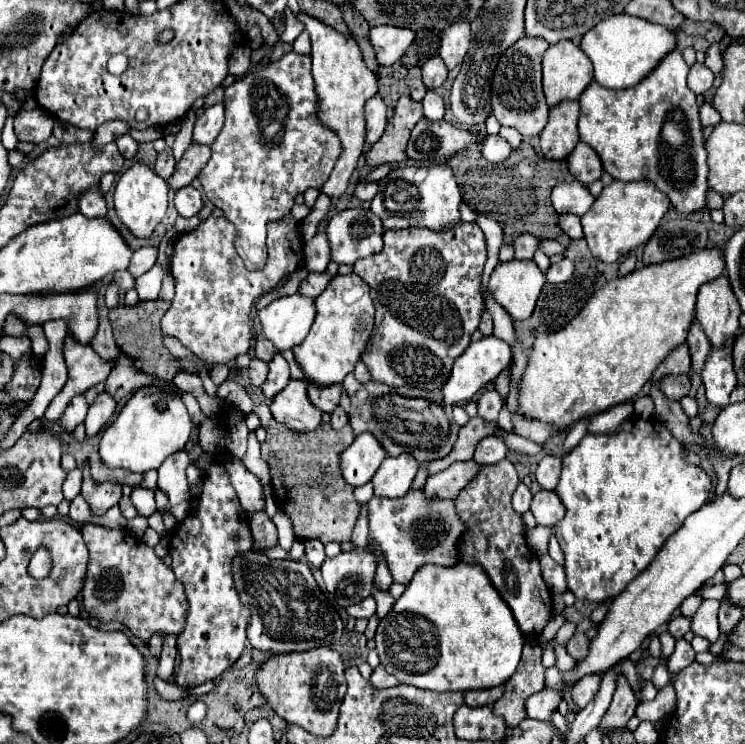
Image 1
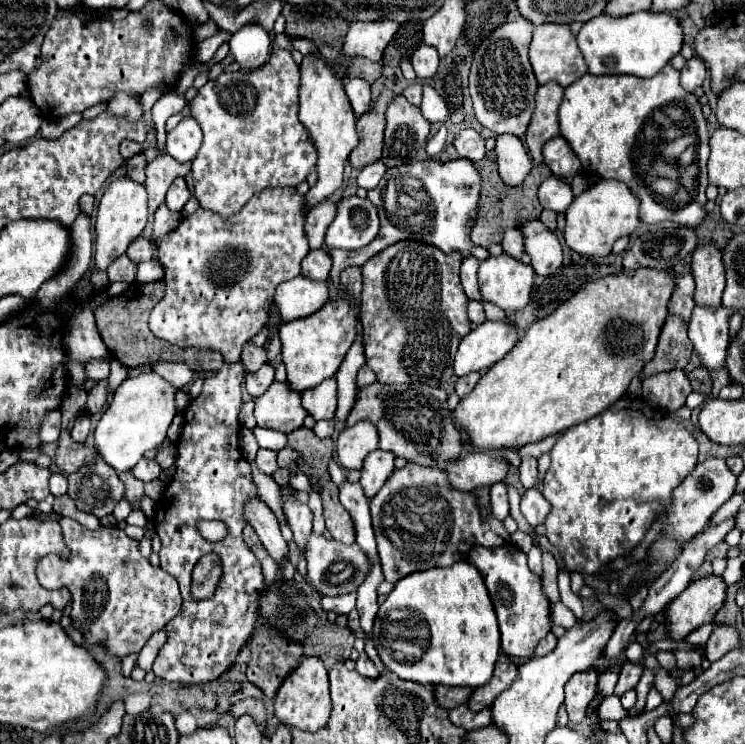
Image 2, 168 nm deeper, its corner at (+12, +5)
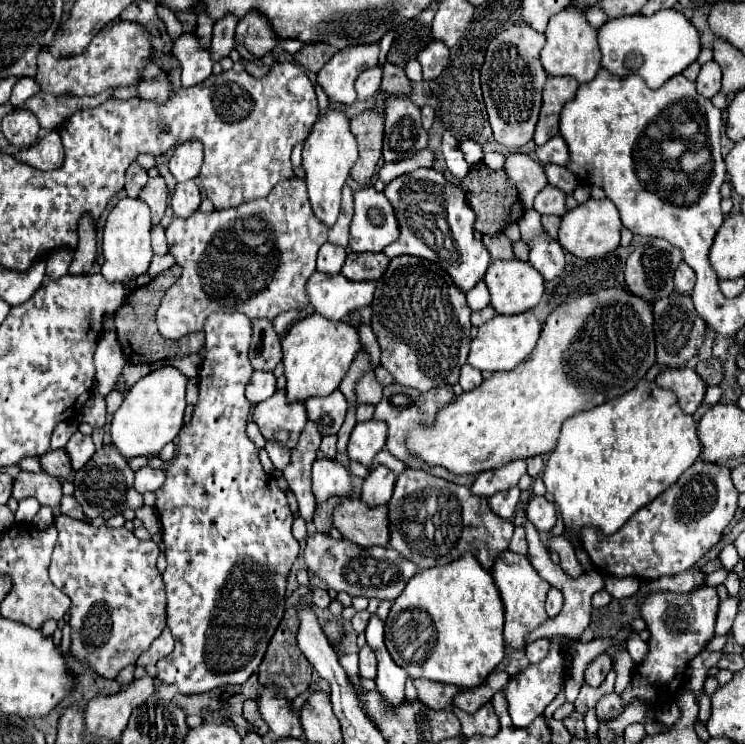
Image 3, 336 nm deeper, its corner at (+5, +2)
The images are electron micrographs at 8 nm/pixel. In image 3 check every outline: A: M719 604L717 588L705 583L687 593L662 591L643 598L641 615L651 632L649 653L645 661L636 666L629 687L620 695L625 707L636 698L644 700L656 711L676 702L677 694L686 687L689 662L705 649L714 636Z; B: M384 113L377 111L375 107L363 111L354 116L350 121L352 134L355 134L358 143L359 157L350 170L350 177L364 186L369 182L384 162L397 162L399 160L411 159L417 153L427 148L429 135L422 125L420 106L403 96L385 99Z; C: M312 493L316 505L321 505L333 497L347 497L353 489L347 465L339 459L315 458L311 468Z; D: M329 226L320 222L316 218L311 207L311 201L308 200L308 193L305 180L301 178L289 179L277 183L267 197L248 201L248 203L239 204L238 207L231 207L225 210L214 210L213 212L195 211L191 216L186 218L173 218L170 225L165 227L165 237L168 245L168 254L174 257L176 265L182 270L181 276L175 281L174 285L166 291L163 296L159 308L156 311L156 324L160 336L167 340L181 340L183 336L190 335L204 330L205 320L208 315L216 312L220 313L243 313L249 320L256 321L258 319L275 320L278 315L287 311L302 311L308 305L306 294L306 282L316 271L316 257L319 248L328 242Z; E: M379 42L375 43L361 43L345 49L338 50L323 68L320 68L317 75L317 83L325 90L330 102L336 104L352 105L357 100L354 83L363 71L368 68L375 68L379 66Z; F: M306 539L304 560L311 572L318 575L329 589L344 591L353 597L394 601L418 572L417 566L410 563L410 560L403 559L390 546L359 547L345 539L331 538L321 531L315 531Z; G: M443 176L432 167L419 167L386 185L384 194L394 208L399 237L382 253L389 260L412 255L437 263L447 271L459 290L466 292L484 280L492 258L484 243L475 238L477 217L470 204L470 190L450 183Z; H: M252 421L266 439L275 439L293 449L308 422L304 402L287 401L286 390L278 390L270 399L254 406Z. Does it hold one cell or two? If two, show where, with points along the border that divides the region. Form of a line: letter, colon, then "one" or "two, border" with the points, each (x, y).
A: one
B: two, border (384, 113), (381, 148), (382, 160)
C: one
D: one
E: one
F: one
G: one
H: one

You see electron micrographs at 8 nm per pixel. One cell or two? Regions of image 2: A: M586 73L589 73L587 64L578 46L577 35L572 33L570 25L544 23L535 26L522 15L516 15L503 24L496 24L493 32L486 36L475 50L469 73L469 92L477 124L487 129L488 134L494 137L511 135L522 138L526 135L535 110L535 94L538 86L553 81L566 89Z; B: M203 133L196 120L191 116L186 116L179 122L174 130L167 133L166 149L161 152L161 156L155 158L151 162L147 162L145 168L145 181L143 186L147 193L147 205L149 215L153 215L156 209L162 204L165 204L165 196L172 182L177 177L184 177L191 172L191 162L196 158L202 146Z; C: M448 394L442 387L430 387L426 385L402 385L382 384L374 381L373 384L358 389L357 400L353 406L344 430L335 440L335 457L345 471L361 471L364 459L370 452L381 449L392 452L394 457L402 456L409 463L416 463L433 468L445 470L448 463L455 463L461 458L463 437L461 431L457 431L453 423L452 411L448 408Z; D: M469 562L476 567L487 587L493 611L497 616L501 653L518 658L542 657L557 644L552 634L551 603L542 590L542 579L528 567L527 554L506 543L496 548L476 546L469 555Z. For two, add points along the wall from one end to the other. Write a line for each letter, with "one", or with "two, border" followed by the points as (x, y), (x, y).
A: two, border (535, 26), (528, 47), (528, 58), (535, 80), (539, 84)
B: two, border (163, 152), (178, 161), (190, 163)
C: two, border (346, 426), (356, 421), (367, 419), (377, 430), (379, 448)
D: two, border (550, 632), (533, 647), (533, 656)

